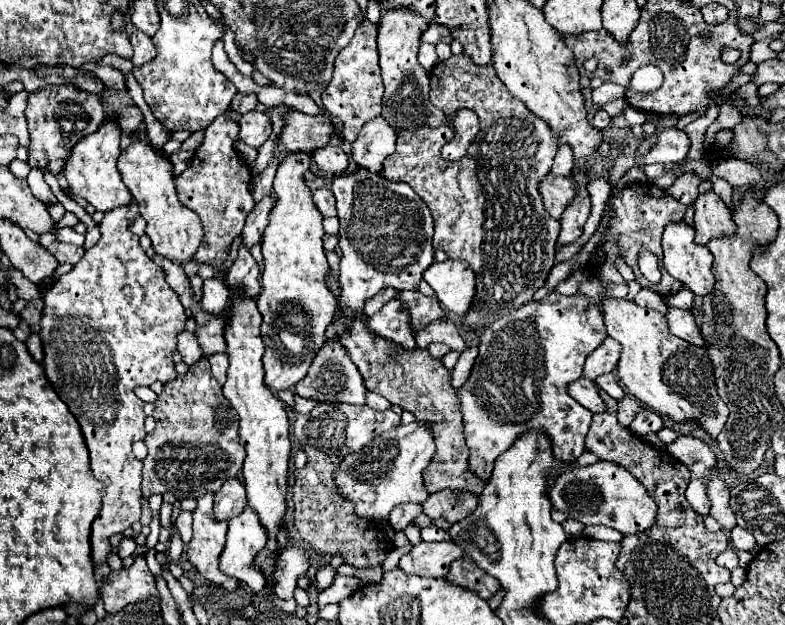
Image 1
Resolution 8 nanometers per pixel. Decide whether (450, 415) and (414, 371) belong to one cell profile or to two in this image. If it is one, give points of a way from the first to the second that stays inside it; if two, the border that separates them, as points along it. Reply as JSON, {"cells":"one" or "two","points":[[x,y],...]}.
{"cells":"one","points":[[434,391]]}

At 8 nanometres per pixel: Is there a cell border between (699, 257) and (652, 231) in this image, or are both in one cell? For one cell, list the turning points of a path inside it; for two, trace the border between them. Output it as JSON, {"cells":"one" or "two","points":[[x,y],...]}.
{"cells":"two","points":[[683,221],[667,224],[662,237],[662,249],[665,270],[673,278],[680,280],[684,287]]}

